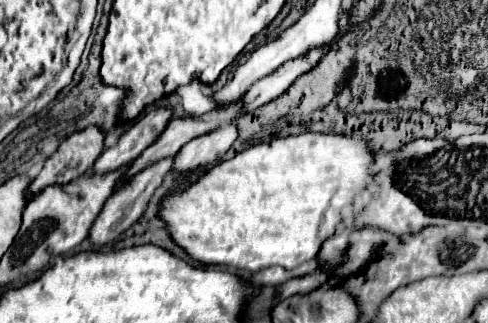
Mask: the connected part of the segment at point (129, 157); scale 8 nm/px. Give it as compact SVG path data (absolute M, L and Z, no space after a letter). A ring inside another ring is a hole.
M154 109L142 119L138 119L122 137L120 141L104 151L90 173L112 173L114 169L120 169L134 161L148 145L154 143L154 139L164 131L164 127L170 121L170 111L168 109Z

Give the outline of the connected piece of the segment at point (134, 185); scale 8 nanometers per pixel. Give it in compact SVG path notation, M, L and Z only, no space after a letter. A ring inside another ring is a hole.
M172 157L162 159L162 161L158 161L158 163L150 165L150 167L146 167L144 171L140 171L138 177L132 177L118 193L114 193L114 195L106 201L106 207L102 207L102 213L96 217L94 225L90 227L90 235L88 235L90 245L104 247L104 245L112 243L114 239L118 239L124 231L128 231L128 229L144 215L152 193L160 187L162 177L170 171L170 165L172 165Z

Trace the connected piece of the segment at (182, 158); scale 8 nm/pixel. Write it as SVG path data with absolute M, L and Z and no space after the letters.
M234 123L224 125L218 131L210 131L206 135L196 137L176 153L172 171L176 175L188 175L198 167L208 167L216 163L232 147L236 137L238 137L238 129Z

